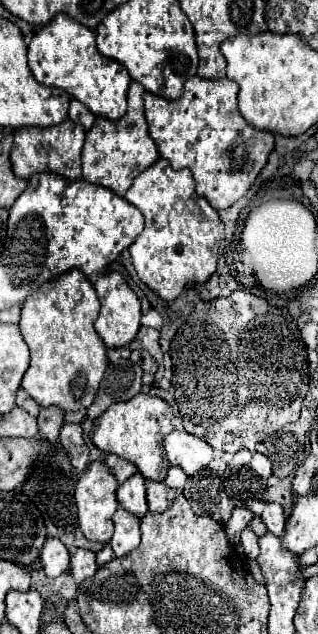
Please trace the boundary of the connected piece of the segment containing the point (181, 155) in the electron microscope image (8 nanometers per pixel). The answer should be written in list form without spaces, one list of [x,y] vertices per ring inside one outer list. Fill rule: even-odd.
[[[191,77],[183,87],[181,99],[177,101],[169,101],[153,93],[143,95],[149,135],[155,141],[159,155],[167,159],[173,169],[189,169],[195,179],[195,193],[207,199],[217,211],[229,209],[235,201],[239,201],[249,191],[249,187],[255,183],[257,175],[265,167],[269,153],[273,151],[273,133],[259,131],[241,117],[237,109],[237,93],[239,93],[239,85],[235,85],[235,81],[229,81],[227,77],[217,81]]]

